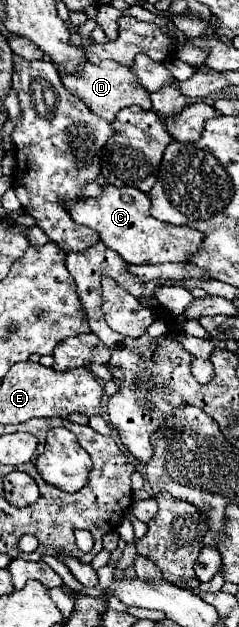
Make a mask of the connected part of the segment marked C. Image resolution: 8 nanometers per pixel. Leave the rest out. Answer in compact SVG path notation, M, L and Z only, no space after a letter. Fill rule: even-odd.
M105 184L103 192L105 194L101 198L83 198L81 202L69 202L67 210L77 224L85 224L85 226L97 230L101 242L107 248L115 250L127 264L165 264L165 262L183 262L185 264L185 262L189 262L189 258L193 258L193 254L197 254L201 250L201 242L205 240L203 234L189 226L177 226L177 224L169 224L169 222L161 222L161 220L153 218L151 200L141 190L131 188L131 186L117 188L117 186Z

